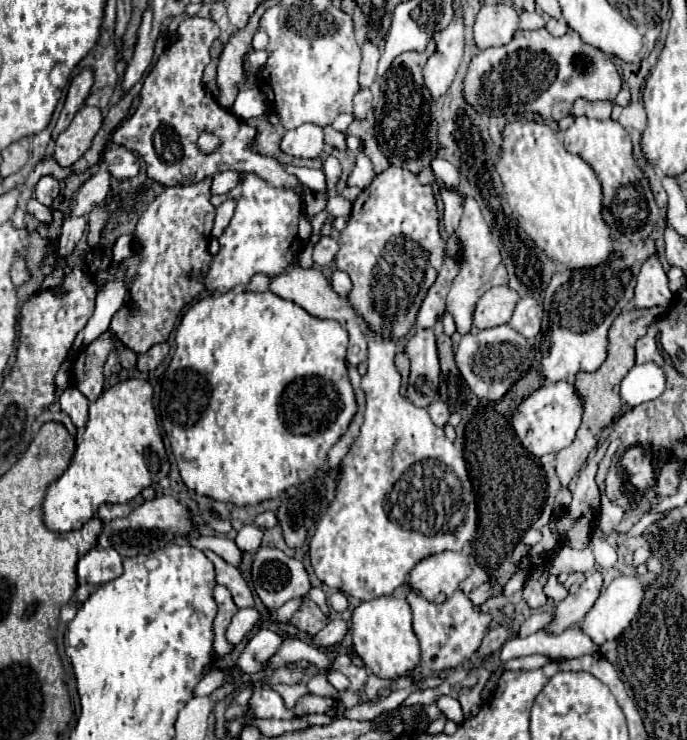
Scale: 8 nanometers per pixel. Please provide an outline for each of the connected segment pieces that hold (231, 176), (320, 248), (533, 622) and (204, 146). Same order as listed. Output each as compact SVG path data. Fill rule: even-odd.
M221 172L221 174L215 174L213 176L213 194L227 194L231 188L237 186L237 182L241 182L241 176L239 172Z
M323 236L313 248L313 262L319 266L327 266L329 262L333 262L337 250L339 250L337 242L331 236Z
M537 612L533 616L529 616L523 624L521 624L521 630L519 630L519 636L527 636L527 634L535 634L535 630L541 630L545 628L549 622L551 622L553 614L551 612Z
M201 134L201 138L199 138L197 144L199 144L199 148L203 152L213 152L219 146L219 138L213 136L213 134Z

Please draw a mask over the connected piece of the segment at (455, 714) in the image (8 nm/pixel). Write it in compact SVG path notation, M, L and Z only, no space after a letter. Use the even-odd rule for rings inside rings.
M443 696L443 698L437 700L437 706L439 706L439 710L441 710L449 720L453 720L455 724L461 724L461 722L463 722L461 706L459 706L459 702L455 702L455 698Z

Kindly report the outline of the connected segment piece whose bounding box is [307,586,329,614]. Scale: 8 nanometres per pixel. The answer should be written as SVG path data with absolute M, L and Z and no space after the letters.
M311 586L311 590L309 590L309 594L307 594L313 602L317 602L321 608L323 608L323 612L325 614L329 614L329 608L327 608L327 596L325 596L325 592L321 590L321 588L317 588L317 586Z

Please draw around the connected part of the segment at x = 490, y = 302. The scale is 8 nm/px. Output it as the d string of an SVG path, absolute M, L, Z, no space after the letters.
M509 286L489 288L475 304L473 326L483 330L483 328L507 324L511 320L517 302L519 302L519 294L515 294L515 290L511 290Z

